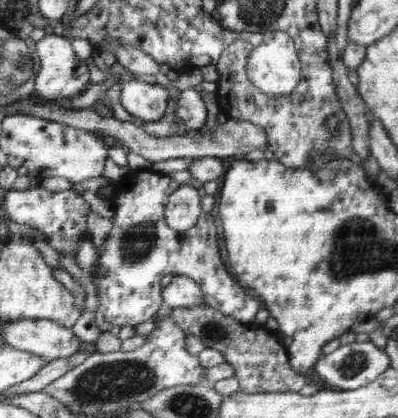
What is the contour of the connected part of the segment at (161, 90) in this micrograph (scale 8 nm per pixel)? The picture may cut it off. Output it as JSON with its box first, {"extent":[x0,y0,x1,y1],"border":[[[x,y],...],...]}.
{"extent":[120,77,168,121],"border":[[[135,77],[125,80],[122,85],[120,103],[125,111],[141,121],[159,121],[167,111],[168,95],[162,79]]]}

